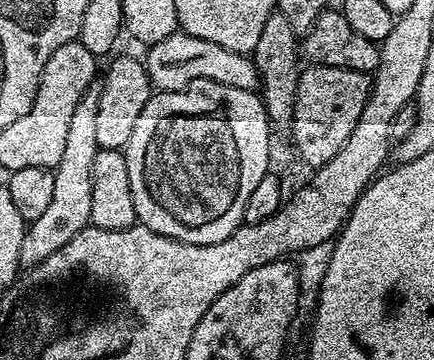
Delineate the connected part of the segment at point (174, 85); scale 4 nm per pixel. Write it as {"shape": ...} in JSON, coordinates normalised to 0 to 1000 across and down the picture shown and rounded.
{"shape":[[[429,92],[392,97],[380,114],[362,114],[336,133],[334,172],[348,217],[348,239],[359,256],[406,253],[433,242],[445,225],[500,225],[509,236],[537,236],[537,247],[588,253],[601,231],[601,200],[578,153],[537,147],[491,125],[491,114],[463,114]]]}

